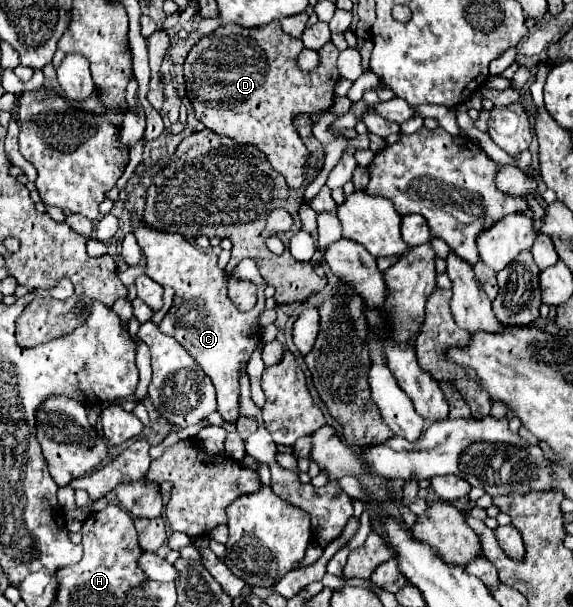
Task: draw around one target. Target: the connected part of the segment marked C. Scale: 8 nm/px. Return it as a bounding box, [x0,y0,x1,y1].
[132,214,264,422]

